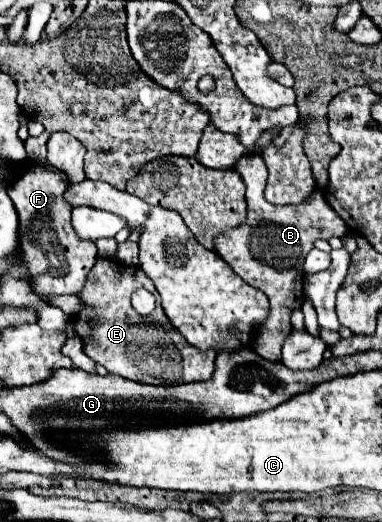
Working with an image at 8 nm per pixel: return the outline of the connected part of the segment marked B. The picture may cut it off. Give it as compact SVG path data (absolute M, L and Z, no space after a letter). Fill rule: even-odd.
M248 154L234 164L246 184L246 222L234 230L222 232L214 240L214 250L236 270L244 282L262 290L270 302L270 314L262 326L258 326L258 346L256 354L268 358L270 362L280 362L280 348L292 330L290 314L302 304L302 286L296 286L296 274L302 276L302 262L312 250L314 240L330 240L343 237L348 228L345 222L330 208L320 190L312 192L310 198L298 206L274 206L264 198L264 184L268 178L266 164L262 156ZM340 230L340 232L338 232Z

